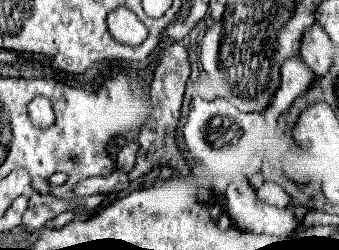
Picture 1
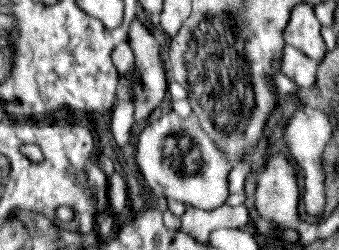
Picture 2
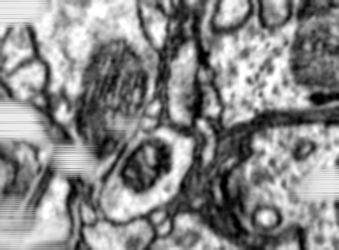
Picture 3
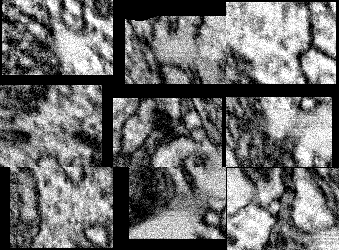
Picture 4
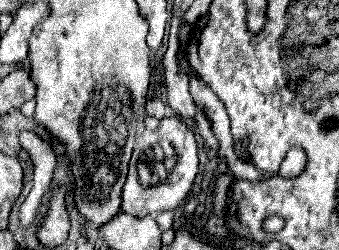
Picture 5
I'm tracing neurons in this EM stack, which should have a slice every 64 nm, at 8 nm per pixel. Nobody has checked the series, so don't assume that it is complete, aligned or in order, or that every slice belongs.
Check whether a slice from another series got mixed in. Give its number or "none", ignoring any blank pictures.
none

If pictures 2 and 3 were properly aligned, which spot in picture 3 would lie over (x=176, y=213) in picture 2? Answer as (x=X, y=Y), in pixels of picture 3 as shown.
(x=151, y=222)

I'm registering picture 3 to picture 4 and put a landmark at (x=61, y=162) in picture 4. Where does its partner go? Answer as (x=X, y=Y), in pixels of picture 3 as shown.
(x=286, y=146)

